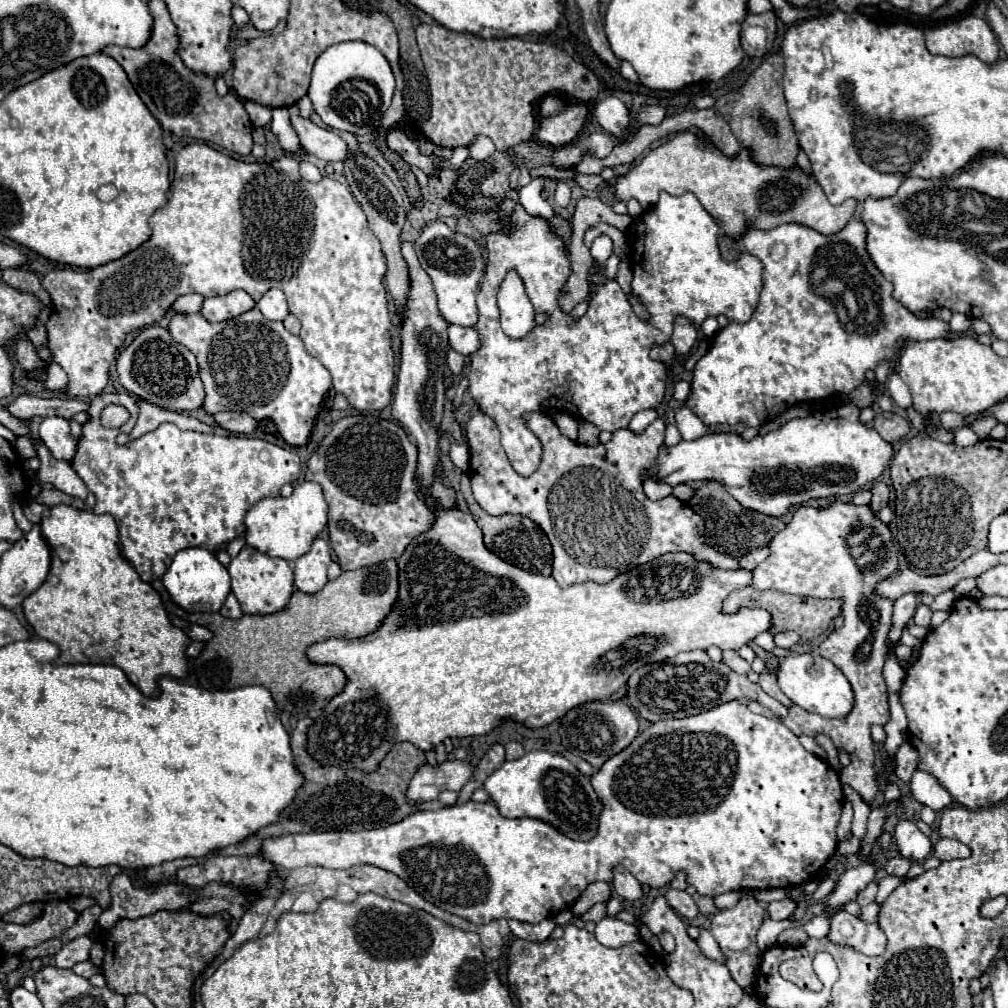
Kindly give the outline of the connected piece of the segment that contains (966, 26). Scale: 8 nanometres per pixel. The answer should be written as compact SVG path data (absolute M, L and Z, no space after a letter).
M964 15L946 25L929 28L924 33L925 44L932 55L960 57L972 53L982 61L998 61L999 45L990 25L976 15Z

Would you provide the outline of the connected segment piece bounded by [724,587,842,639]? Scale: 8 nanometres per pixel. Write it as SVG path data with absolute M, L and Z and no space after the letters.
M744 587L744 589L738 589L738 591L730 593L728 599L724 601L724 611L726 613L734 613L740 607L768 609L772 613L772 617L774 617L774 623L772 623L772 629L770 629L772 633L790 629L790 631L796 631L802 639L814 639L814 637L828 631L830 615L832 615L832 619L840 615L842 601L840 599L814 599L814 597L786 595L786 593L780 593L780 591L758 591L754 587Z

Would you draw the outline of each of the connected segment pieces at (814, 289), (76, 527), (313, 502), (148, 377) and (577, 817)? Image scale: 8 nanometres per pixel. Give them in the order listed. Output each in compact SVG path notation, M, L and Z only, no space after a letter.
M850 221L832 237L800 223L784 223L770 231L756 229L748 223L742 243L750 255L762 261L764 273L768 273L768 289L762 289L752 319L746 323L730 323L726 329L720 329L708 353L696 363L692 395L686 407L706 425L744 423L748 427L760 427L780 417L796 403L826 399L840 393L848 395L866 381L864 373L868 369L876 369L882 361L894 357L894 343L900 337L928 341L950 333L946 321L934 317L920 319L892 299L892 285L884 281L882 273L868 257L862 221Z
M56 505L50 509L48 517L42 517L40 521L42 525L42 533L52 549L52 567L50 567L50 573L46 577L46 581L30 595L24 599L24 615L28 619L28 623L32 625L32 629L36 631L38 637L50 641L50 643L56 643L60 647L60 659L56 661L58 665L72 665L72 663L108 663L108 665L116 665L120 667L128 679L146 695L146 697L158 697L160 695L160 687L158 687L158 681L162 677L176 677L176 679L184 679L188 675L188 665L186 665L186 647L190 645L190 637L174 627L166 615L166 609L162 605L162 599L160 595L154 591L154 587L146 581L140 579L140 575L134 571L134 567L122 557L122 549L120 549L120 535L118 535L118 525L114 521L112 515L96 515L96 513L88 513L88 511L78 511L70 505Z
M312 481L298 483L290 497L262 499L246 515L246 543L260 549L268 557L280 557L294 561L310 551L312 541L328 523L328 503L322 495L322 487Z
M158 325L146 327L120 351L116 359L118 379L126 391L170 411L194 411L204 403L204 385L198 375L196 357L190 349L174 343L170 333Z
M540 749L526 753L516 761L506 761L486 779L484 789L504 817L540 819L574 841L590 841L598 833L598 817L604 805L590 785L590 777L582 775L574 763L558 753Z

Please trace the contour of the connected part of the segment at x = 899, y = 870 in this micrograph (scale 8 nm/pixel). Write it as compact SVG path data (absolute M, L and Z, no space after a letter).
M894 857L894 859L890 859L886 863L884 869L886 869L888 875L906 875L908 869L910 869L910 865L912 865L912 861L908 861L906 857Z

